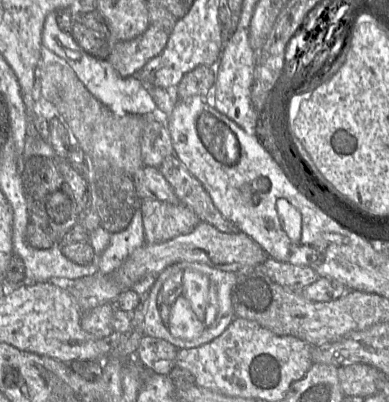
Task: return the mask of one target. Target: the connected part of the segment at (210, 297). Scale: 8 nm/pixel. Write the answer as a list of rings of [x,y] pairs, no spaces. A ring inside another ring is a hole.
[[[183,271],[184,296],[204,326],[210,326],[216,319],[218,312],[218,298],[215,285],[207,276],[197,271]]]

